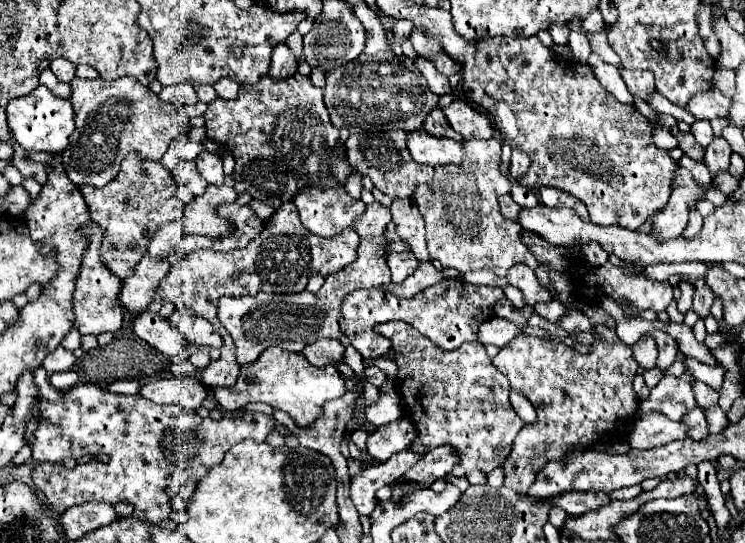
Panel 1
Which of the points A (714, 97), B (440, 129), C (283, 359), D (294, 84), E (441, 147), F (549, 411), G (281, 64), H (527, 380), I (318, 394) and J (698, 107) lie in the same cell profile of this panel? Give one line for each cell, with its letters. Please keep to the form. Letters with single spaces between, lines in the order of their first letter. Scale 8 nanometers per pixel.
A J
B
C I
D
E
F H
G

